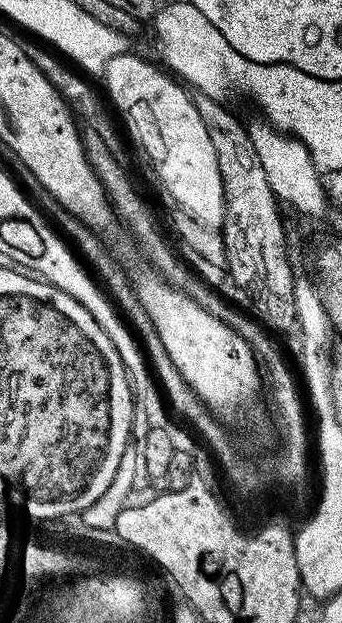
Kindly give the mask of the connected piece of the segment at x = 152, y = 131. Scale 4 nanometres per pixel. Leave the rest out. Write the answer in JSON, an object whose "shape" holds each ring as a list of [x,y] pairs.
{"shape":[[[128,51],[117,55],[117,59],[109,59],[105,70],[108,93],[106,96],[109,101],[111,96],[110,104],[121,121],[123,116],[122,124],[125,129],[127,124],[132,139],[143,148],[144,155],[155,164],[155,173],[159,176],[160,183],[167,188],[170,200],[181,206],[190,217],[197,219],[202,225],[219,229],[227,215],[227,204],[223,194],[221,171],[217,167],[217,153],[213,151],[213,139],[209,139],[205,119],[201,119],[192,94],[187,94],[188,90],[166,68],[158,69],[153,62],[146,61],[143,57],[134,57],[133,54],[134,52]]]}

